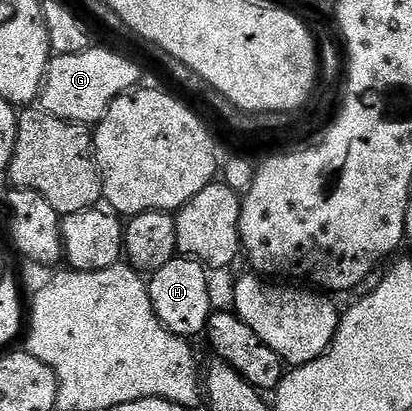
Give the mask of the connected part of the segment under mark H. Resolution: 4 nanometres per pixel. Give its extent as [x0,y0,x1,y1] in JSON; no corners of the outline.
[148,256,212,339]

